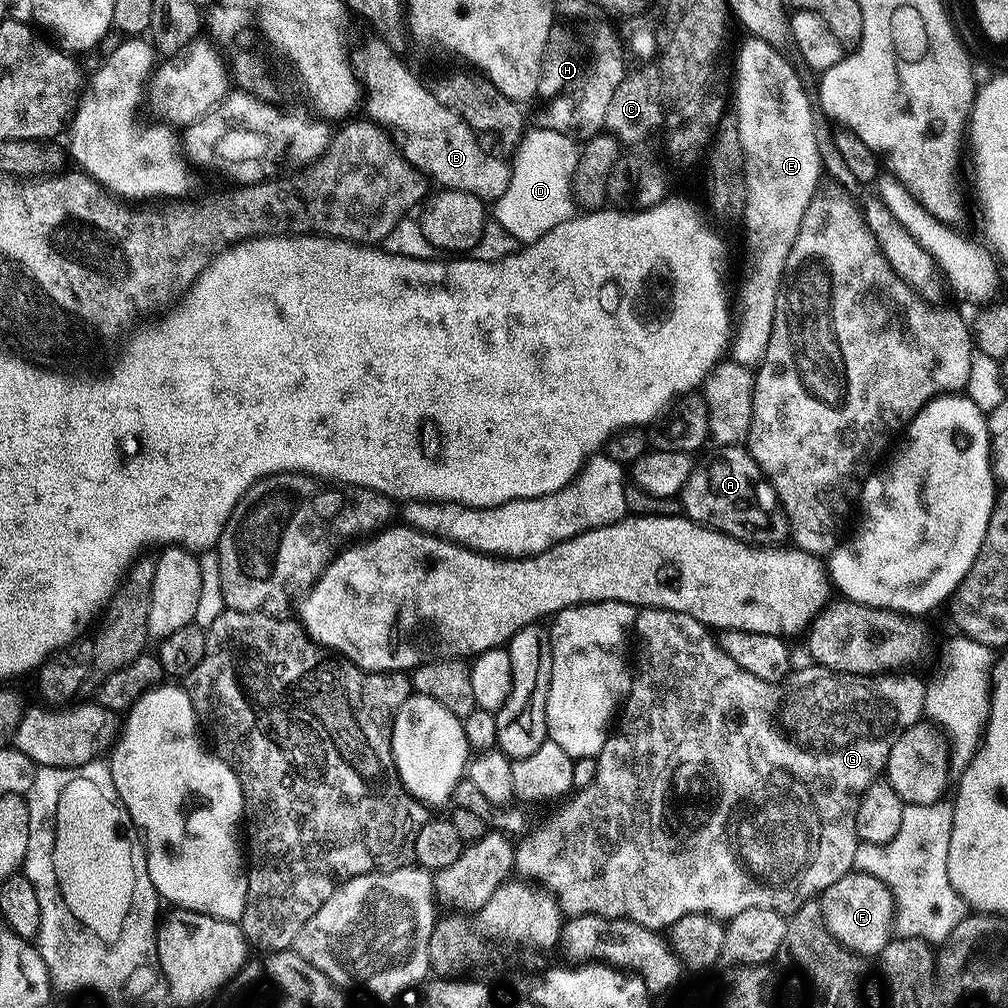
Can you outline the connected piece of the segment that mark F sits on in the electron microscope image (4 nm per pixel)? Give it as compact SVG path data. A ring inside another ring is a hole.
M859 870L847 872L822 893L820 903L830 934L852 953L859 953L864 958L876 958L894 939L896 899L891 888L870 874Z

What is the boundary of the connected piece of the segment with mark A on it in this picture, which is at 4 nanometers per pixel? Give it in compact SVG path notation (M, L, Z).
M724 446L719 451L705 464L697 463L690 478L686 478L684 488L678 494L683 515L696 524L713 528L716 532L725 532L745 544L768 546L779 541L776 540L780 536L779 530L768 524L763 506L756 501L756 483L762 480L762 473L747 447Z

